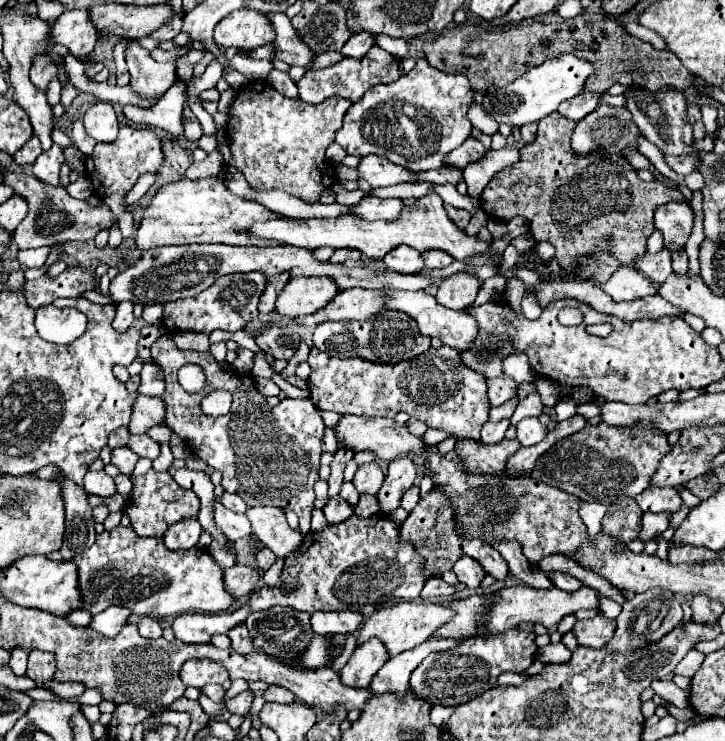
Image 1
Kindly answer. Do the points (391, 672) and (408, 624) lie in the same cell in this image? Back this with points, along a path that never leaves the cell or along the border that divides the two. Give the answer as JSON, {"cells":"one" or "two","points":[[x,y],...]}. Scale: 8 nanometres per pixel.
{"cells":"two","points":[[389,658],[394,658],[397,654],[401,654],[401,652],[413,650],[413,648],[420,646],[432,637]]}

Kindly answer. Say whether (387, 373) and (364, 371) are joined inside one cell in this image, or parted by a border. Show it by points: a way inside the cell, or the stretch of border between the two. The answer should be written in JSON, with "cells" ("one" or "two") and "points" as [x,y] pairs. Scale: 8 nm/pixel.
{"cells":"one","points":[[375,373]]}

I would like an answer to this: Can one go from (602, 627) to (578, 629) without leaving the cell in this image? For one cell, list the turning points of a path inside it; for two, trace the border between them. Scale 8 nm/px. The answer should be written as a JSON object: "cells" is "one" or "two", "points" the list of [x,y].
{"cells":"one","points":[[588,632]]}

